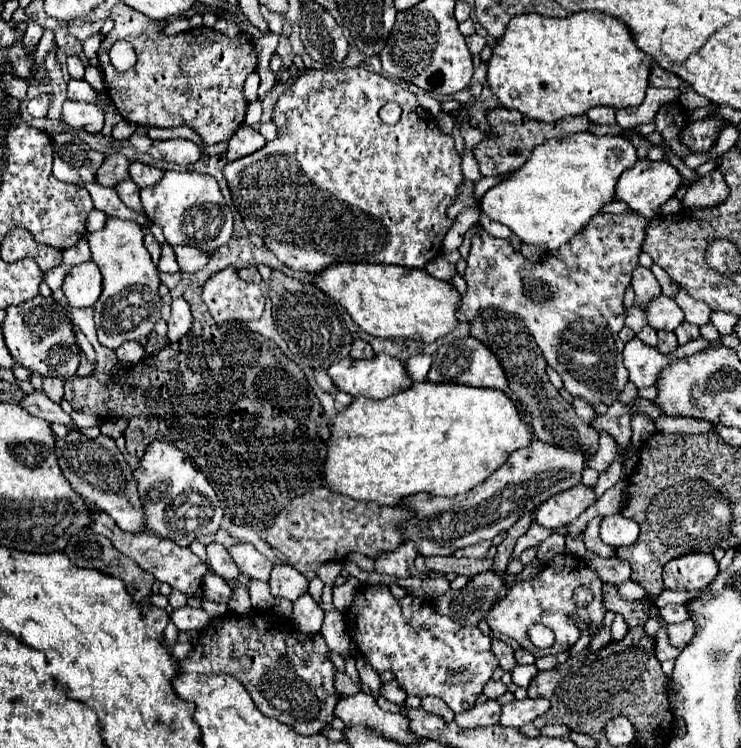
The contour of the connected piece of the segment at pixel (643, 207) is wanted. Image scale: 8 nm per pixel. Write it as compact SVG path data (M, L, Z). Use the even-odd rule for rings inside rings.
M639 160L633 168L621 174L615 190L617 200L623 200L645 218L653 218L655 208L667 202L681 186L681 174L669 162Z

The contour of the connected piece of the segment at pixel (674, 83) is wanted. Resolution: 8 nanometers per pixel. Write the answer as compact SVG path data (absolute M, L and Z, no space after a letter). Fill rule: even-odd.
M651 68L651 86L659 86L659 88L681 88L683 80L679 76L675 76L673 72L665 70L665 68Z

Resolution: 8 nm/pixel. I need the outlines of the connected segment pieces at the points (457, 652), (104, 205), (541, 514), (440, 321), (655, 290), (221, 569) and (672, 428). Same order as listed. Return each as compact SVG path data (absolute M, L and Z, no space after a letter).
M389 586L361 588L351 608L347 610L347 626L357 650L379 674L393 672L399 686L409 696L419 696L419 698L437 696L445 700L455 714L471 710L475 706L475 700L481 694L483 686L491 680L495 668L499 668L499 660L491 650L491 638L487 638L481 630L469 630L465 626L455 624L451 618L439 614L433 608L431 600L411 596L411 594L405 598L395 598L389 592Z
M89 184L87 190L89 190L89 194L91 194L93 202L95 202L95 208L101 210L101 212L105 212L107 216L132 220L142 227L151 225L144 215L135 214L133 210L125 208L125 204L119 200L115 188L103 188L101 184Z
M577 484L575 488L563 490L543 502L535 512L535 522L543 528L557 528L569 524L579 514L583 514L597 500L595 488Z
M335 264L329 272L315 276L319 288L333 300L339 300L355 320L371 336L407 338L431 344L453 332L459 324L457 308L461 294L453 282L437 280L427 270L403 268L391 264Z
M637 266L631 276L631 286L635 290L635 306L645 308L647 300L653 300L661 294L661 286L649 268Z
M207 544L207 560L209 560L209 564L211 564L215 574L225 578L227 582L235 582L237 580L239 568L231 560L231 556L229 556L225 546L221 546L221 544Z
M660 416L654 420L657 432L667 434L703 434L713 432L713 426L707 420L695 418L673 418L673 416Z

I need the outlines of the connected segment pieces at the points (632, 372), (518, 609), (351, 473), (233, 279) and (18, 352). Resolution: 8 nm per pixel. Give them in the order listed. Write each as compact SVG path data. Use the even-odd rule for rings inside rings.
M633 338L625 344L623 350L623 362L629 370L629 380L635 382L637 388L647 388L647 386L655 386L659 380L659 374L663 368L667 368L667 364L691 356L693 352L701 352L709 346L709 342L705 342L703 338L691 340L685 346L679 346L675 352L671 354L663 354L653 346L643 344L639 338Z
M559 554L535 578L511 586L507 596L489 610L487 624L491 626L493 632L501 632L501 634L507 634L507 636L515 638L525 650L529 650L537 658L549 656L549 654L557 654L557 652L565 652L581 636L581 632L579 632L579 628L575 624L575 618L581 618L581 620L593 624L595 628L601 626L603 616L605 616L605 608L603 608L603 600L601 600L601 584L603 582L599 580L599 576L587 566L587 562L583 558ZM579 586L589 586L593 590L593 600L583 608L577 608L573 604L573 600L571 600L573 590L579 588ZM533 624L545 624L547 628L551 628L555 632L557 640L555 640L555 644L551 648L541 650L541 648L533 646L533 642L531 642L531 638L527 634L527 630Z
M419 382L409 386L407 390L401 390L395 396L383 398L383 400L371 400L371 398L355 398L353 404L347 406L345 412L335 416L335 424L331 430L331 438L327 442L327 464L325 464L325 480L327 486L343 496L349 496L353 500L363 500L363 502L377 502L383 506L399 506L401 500L405 496L411 494L419 494L419 492L429 492L433 496L445 496L445 498L453 498L455 494L467 492L471 488L475 488L477 484L481 484L485 478L489 478L507 458L509 454L513 454L519 448L527 448L531 446L533 440L533 428L531 424L527 424L519 412L519 408L513 404L511 398L507 398L505 392L495 390L495 388L475 388L475 386L465 386L465 384L451 384L451 382L443 382L443 384L433 384L433 382Z
M235 266L223 268L203 284L203 300L217 324L237 320L259 320L265 308L263 288L239 276Z
M35 296L33 300L17 306L9 306L3 322L3 336L11 356L15 356L15 362L41 376L73 378L81 362L81 348L77 344L73 332L75 324L69 312L71 310L67 306L61 306L57 300L43 296Z

